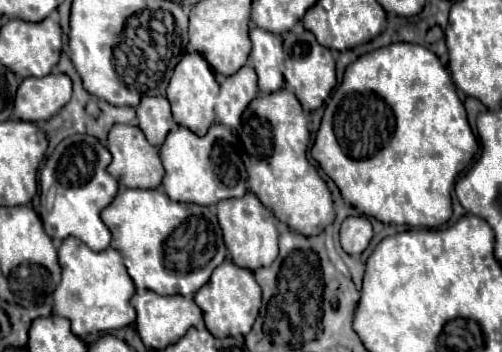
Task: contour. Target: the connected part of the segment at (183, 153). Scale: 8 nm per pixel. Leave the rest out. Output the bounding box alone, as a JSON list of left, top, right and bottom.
[160,125,246,205]

